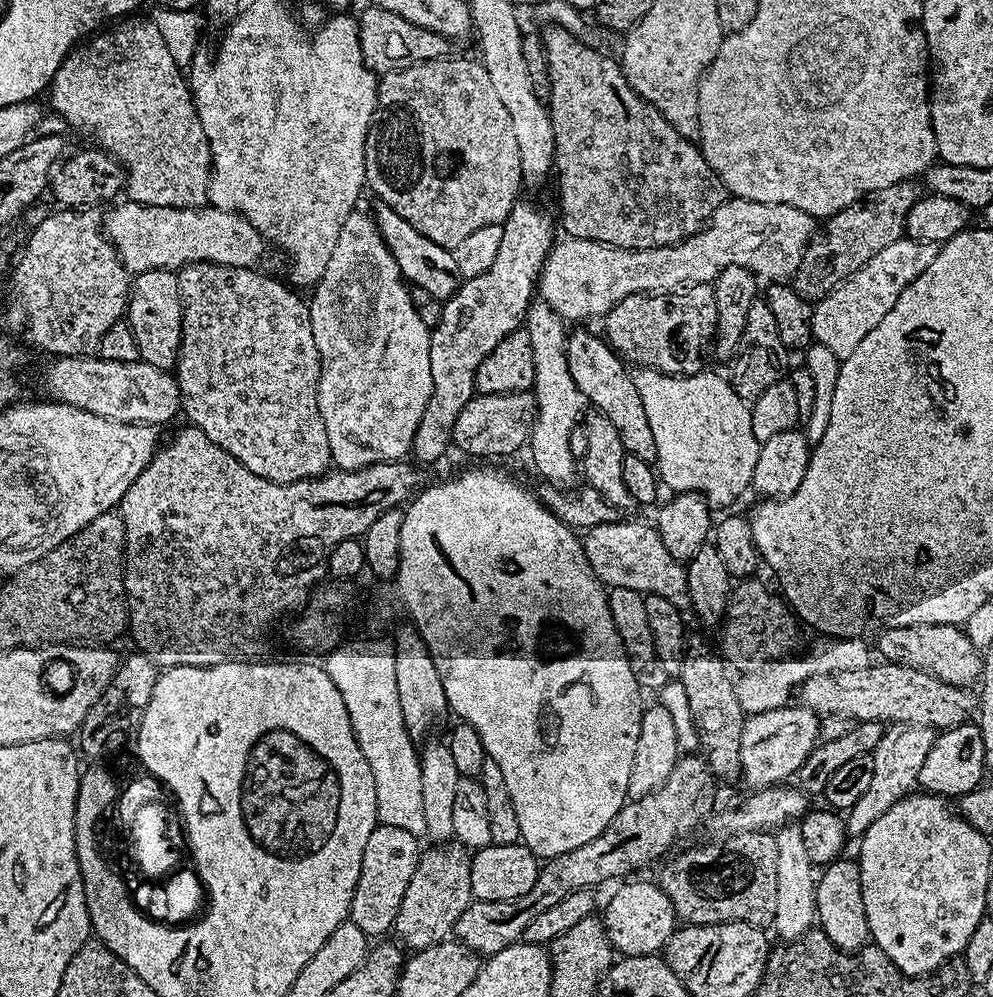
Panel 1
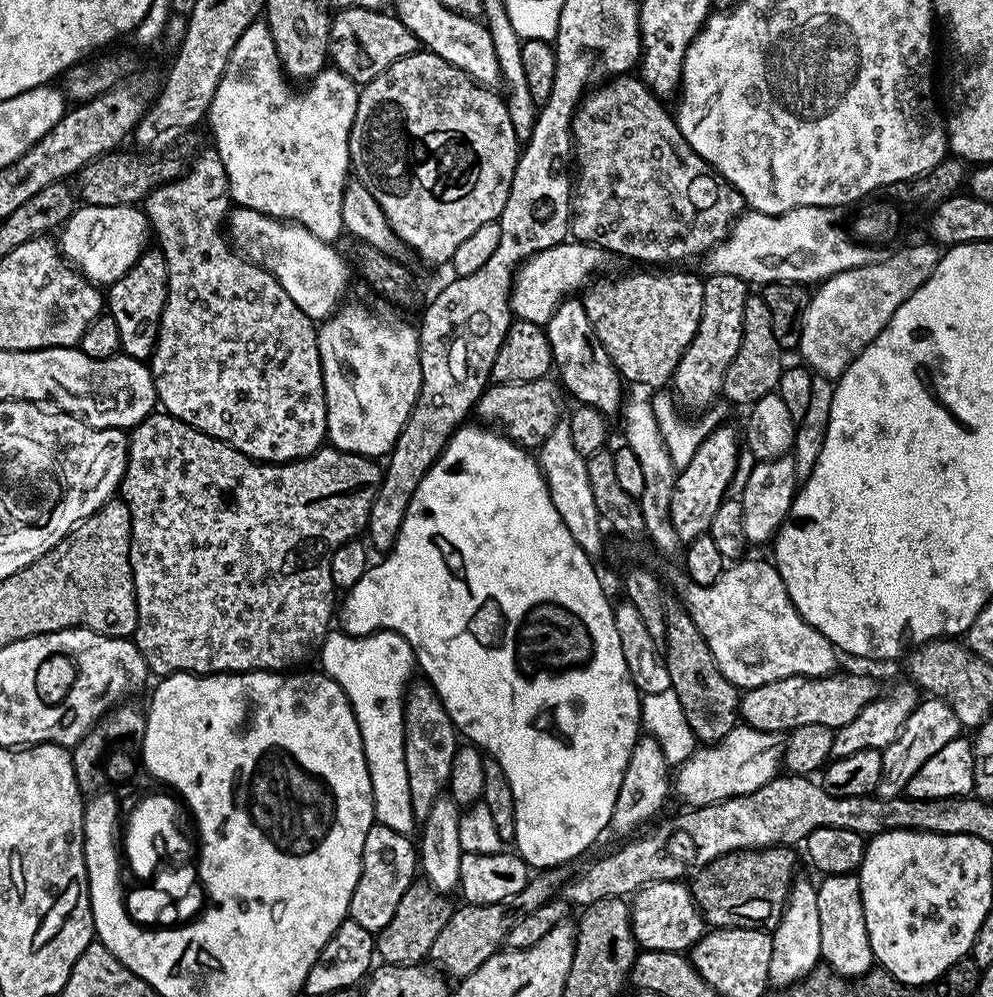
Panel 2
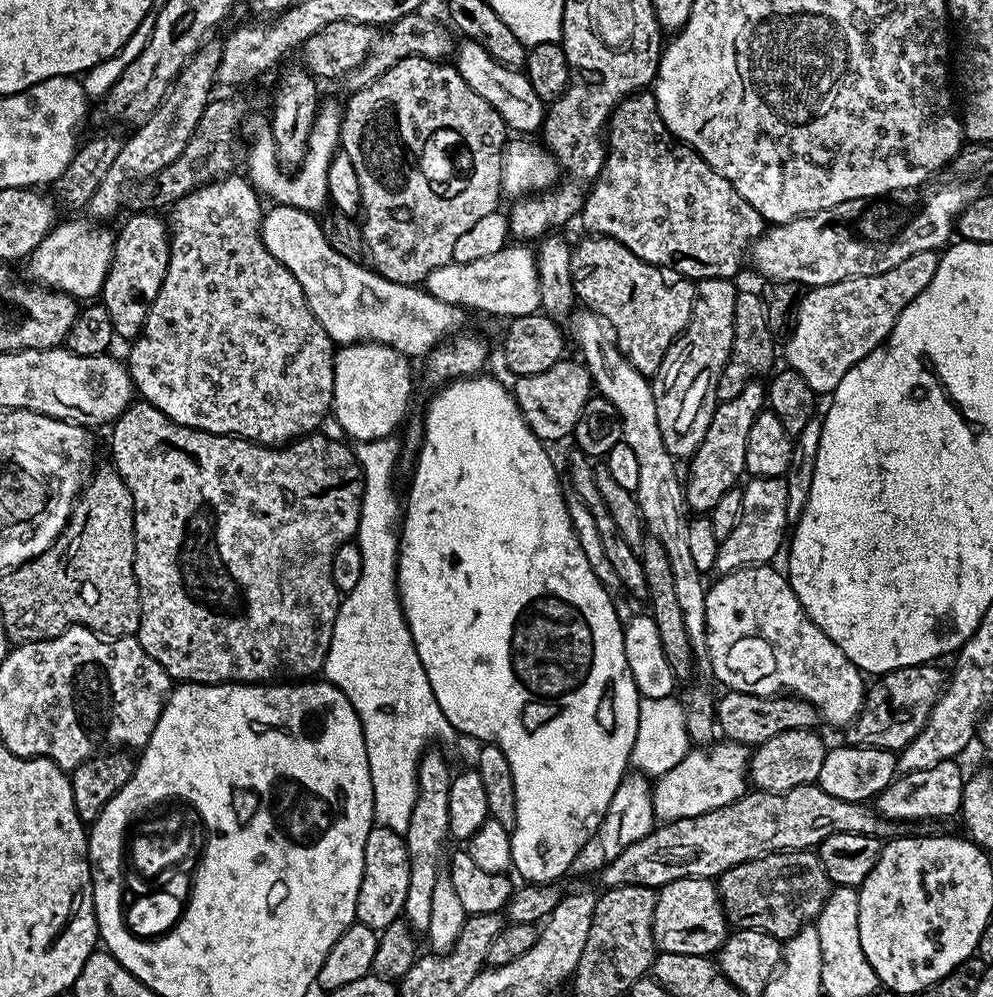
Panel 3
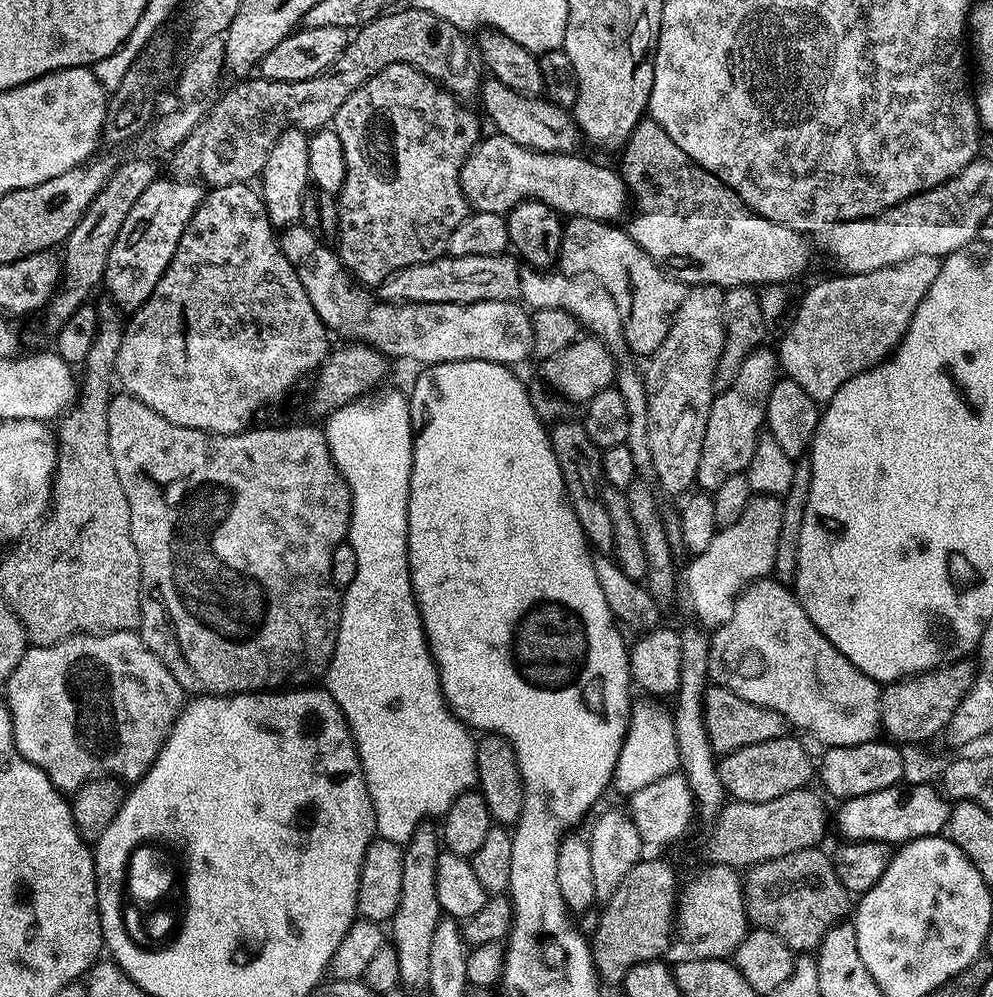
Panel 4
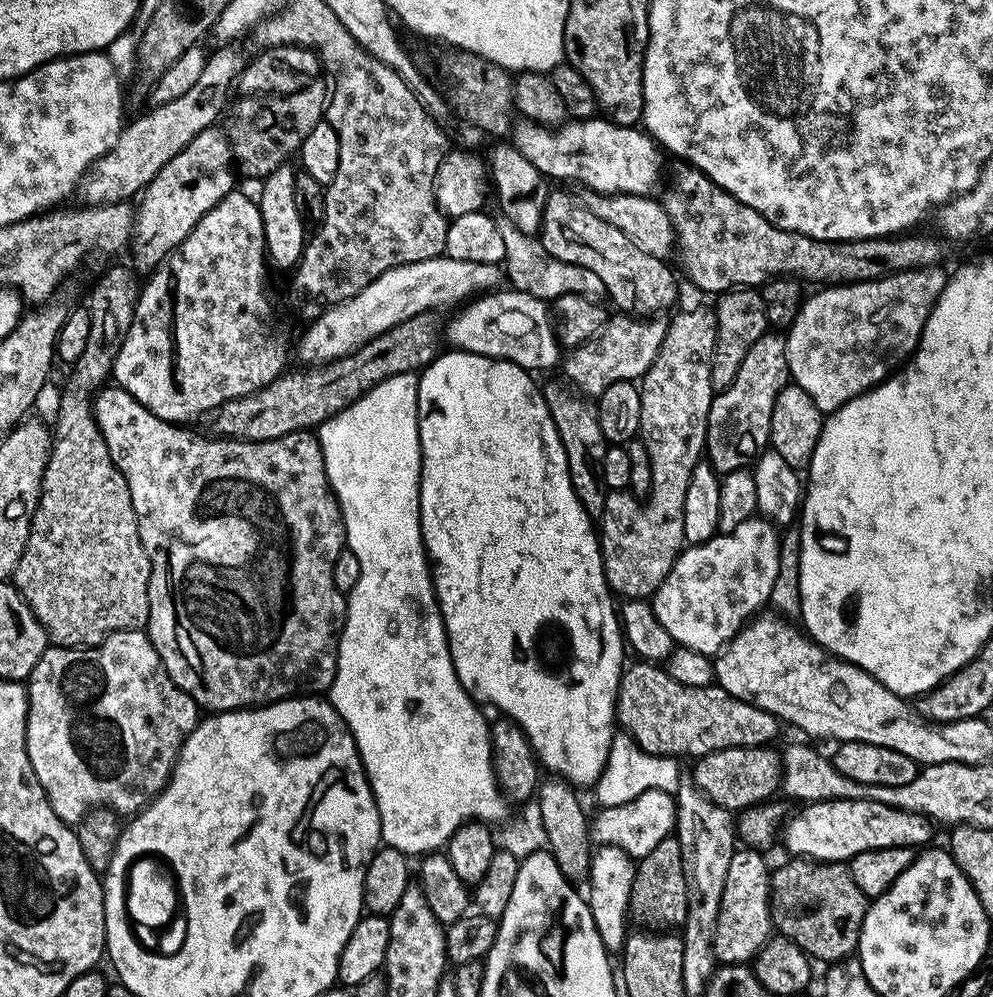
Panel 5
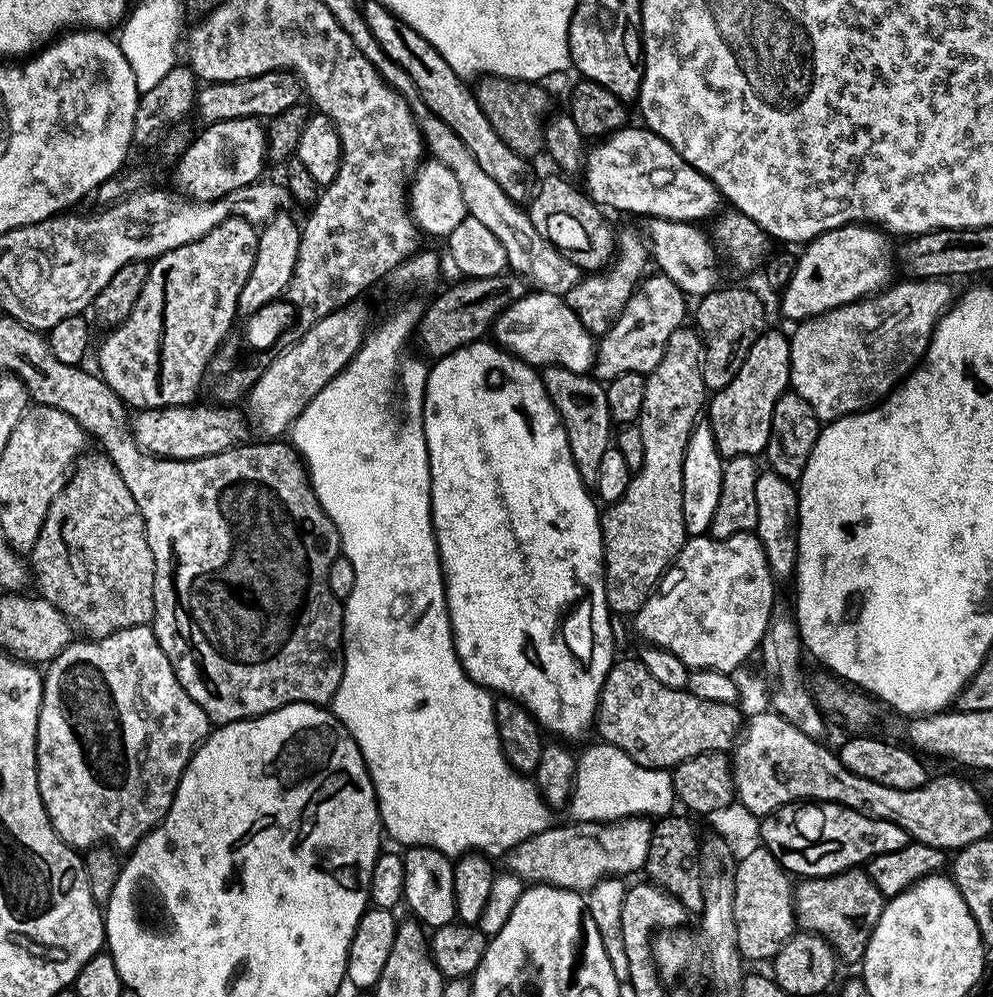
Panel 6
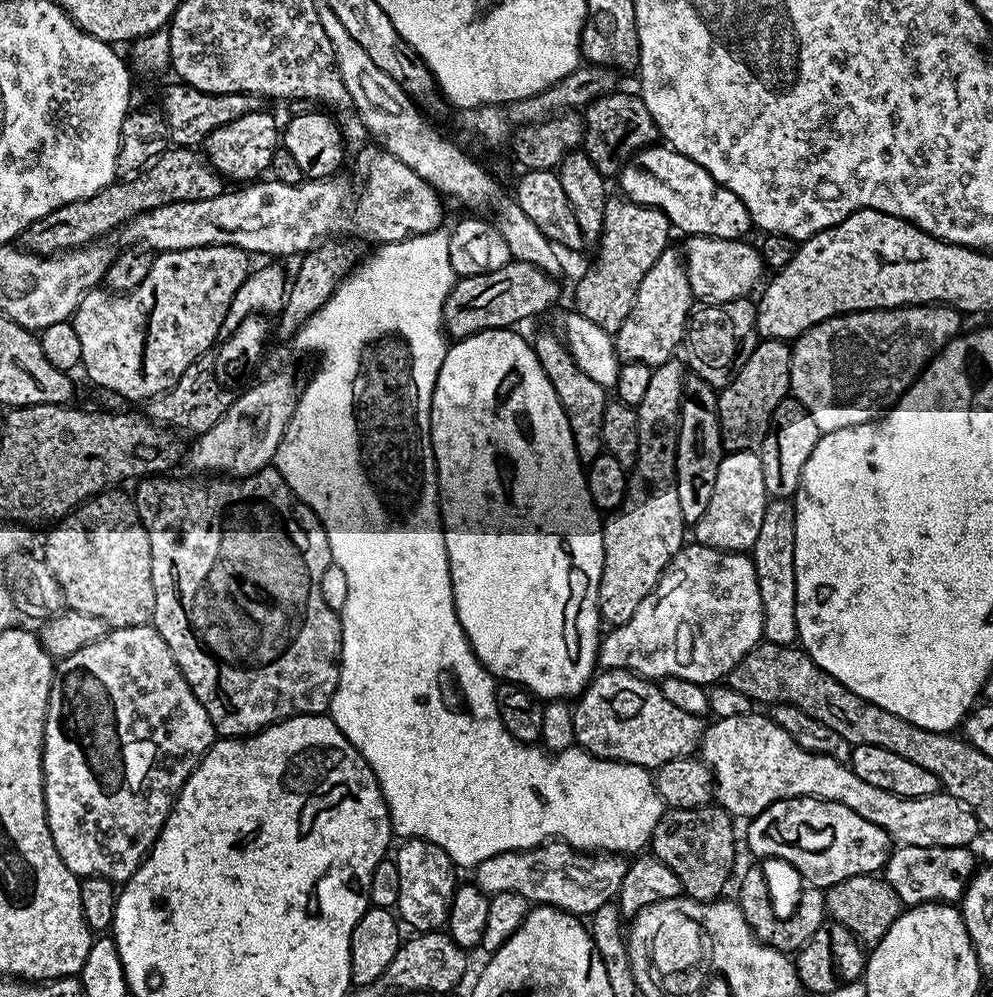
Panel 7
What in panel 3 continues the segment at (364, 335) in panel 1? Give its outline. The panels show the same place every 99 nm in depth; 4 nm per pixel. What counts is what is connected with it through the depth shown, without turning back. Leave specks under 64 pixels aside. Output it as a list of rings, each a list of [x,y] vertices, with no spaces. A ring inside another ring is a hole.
[[[345,344],[334,352],[334,394],[331,411],[336,412],[336,424],[345,432],[343,435],[352,442],[366,440],[387,440],[396,427],[401,427],[405,419],[404,411],[408,408],[408,399],[412,396],[412,368],[409,357],[403,356],[385,344]]]

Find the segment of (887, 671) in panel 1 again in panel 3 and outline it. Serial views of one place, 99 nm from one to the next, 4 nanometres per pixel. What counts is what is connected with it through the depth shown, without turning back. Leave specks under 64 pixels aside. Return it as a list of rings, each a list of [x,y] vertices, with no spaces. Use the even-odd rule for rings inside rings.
[[[731,690],[716,700],[716,723],[725,741],[755,746],[782,734],[786,730],[815,729],[821,723],[820,714],[810,702],[791,694],[759,696]]]

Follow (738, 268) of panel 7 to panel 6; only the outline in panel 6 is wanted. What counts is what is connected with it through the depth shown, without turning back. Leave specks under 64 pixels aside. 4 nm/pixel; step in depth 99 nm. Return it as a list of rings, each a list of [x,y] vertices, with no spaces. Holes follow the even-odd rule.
[[[686,220],[647,221],[646,243],[650,249],[651,259],[657,264],[659,275],[670,278],[674,286],[684,291],[685,297],[699,298],[718,287],[716,280],[716,260],[718,252],[714,247],[709,233],[703,227]]]

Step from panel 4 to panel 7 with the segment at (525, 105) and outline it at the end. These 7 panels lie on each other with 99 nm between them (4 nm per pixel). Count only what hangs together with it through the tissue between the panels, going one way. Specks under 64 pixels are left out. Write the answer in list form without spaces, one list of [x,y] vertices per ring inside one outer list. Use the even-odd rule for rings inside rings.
[[[671,146],[660,147],[643,148],[641,152],[636,153],[634,162],[629,162],[620,169],[618,173],[619,191],[623,195],[639,204],[662,210],[668,216],[673,229],[681,228],[688,236],[713,236],[727,240],[743,240],[749,235],[748,231],[753,231],[752,216],[746,210],[742,198],[738,198],[738,194],[734,194],[726,186],[719,184],[705,168],[698,166],[698,162],[674,151]]]

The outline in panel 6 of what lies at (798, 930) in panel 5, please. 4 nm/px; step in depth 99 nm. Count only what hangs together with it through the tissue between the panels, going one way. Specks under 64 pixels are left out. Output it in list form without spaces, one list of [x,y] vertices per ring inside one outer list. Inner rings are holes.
[[[859,867],[850,868],[846,872],[839,872],[833,876],[810,876],[801,879],[794,888],[794,907],[796,909],[796,923],[803,931],[813,932],[815,936],[821,936],[828,941],[841,961],[863,961],[864,951],[868,945],[868,939],[872,933],[872,927],[878,922],[882,914],[886,897],[874,886],[867,871]]]

